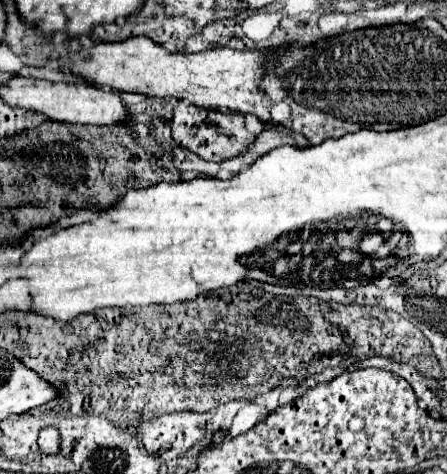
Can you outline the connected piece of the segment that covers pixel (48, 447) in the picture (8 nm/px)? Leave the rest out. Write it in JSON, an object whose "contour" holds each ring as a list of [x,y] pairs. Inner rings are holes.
{"contour":[[[44,427],[42,431],[40,431],[40,449],[44,451],[44,453],[58,453],[58,441],[60,441],[60,437],[58,437],[58,433],[56,433],[56,429],[54,427]]]}

